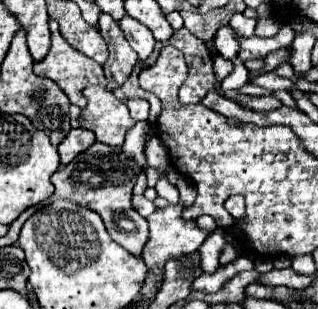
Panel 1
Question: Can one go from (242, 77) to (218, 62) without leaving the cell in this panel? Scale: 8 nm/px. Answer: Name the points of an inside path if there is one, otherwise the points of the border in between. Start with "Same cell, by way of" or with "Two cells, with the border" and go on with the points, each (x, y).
Two cells, with the border (220, 82), (233, 70), (231, 60)

